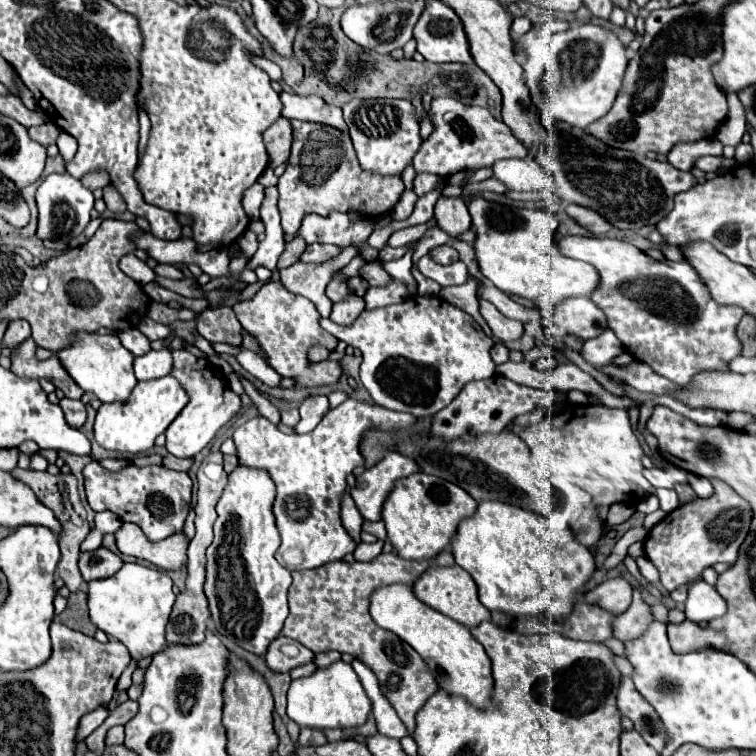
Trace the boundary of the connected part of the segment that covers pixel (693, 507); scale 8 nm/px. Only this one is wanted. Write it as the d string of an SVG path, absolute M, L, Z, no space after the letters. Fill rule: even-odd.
M712 478L712 486L712 496L678 506L660 524L656 524L644 540L644 552L660 570L660 582L668 592L682 584L696 582L702 570L716 562L734 564L740 544L748 536L752 522L752 508L748 502L722 480Z

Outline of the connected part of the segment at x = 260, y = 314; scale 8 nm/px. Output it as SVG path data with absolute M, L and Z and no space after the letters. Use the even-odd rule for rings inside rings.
M262 286L252 296L252 300L236 302L232 308L234 308L242 328L248 330L260 342L260 346L264 348L264 352L268 356L268 364L280 376L284 376L284 378L292 376L302 386L334 384L340 378L338 362L330 362L330 368L324 368L324 362L316 364L312 368L308 366L308 350L314 344L322 344L328 350L334 350L338 344L338 340L332 334L328 334L326 330L320 328L320 324L318 324L320 314L308 298L288 292L284 286Z

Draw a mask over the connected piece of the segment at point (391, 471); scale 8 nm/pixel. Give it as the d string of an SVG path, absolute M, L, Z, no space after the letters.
M388 452L374 468L358 476L358 484L350 494L364 520L380 520L382 506L394 490L394 484L416 472L420 472L420 466L414 458L400 452Z

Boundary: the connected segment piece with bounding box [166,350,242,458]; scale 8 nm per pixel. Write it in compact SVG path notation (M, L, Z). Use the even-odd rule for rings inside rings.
M174 350L172 356L174 356L174 364L172 364L170 374L180 382L180 386L186 390L190 400L188 400L186 408L180 412L180 416L172 422L172 428L168 428L168 432L166 432L166 448L168 448L170 454L174 454L178 458L188 458L188 456L196 456L204 446L208 446L210 440L216 436L216 432L222 426L226 426L242 410L242 400L226 384L226 378L224 378L222 370L214 368L208 360L196 358L188 350ZM202 370L204 372L210 370L214 374L214 376L210 376L210 380L218 378L224 386L222 388L212 388L210 380L204 378Z

